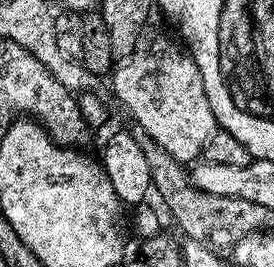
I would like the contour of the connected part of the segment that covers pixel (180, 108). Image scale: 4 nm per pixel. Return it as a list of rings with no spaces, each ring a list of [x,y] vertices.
[[[163,34],[140,38],[135,51],[114,67],[109,81],[120,104],[135,117],[134,125],[161,144],[161,148],[165,148],[165,152],[179,163],[191,164],[202,155],[217,123],[213,108],[209,108],[209,96],[205,96],[205,84],[197,64],[190,53],[172,38]]]

